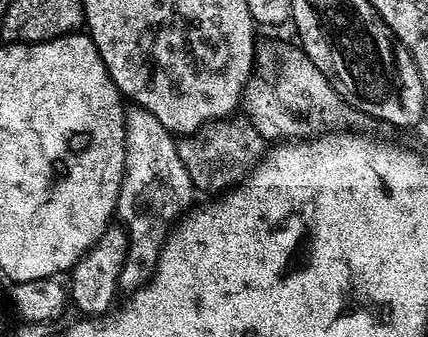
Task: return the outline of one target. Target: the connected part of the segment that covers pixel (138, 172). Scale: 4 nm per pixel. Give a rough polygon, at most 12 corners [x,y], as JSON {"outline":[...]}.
{"outline":[[125,112],[120,289],[146,285],[171,227],[194,205],[178,139]]}

